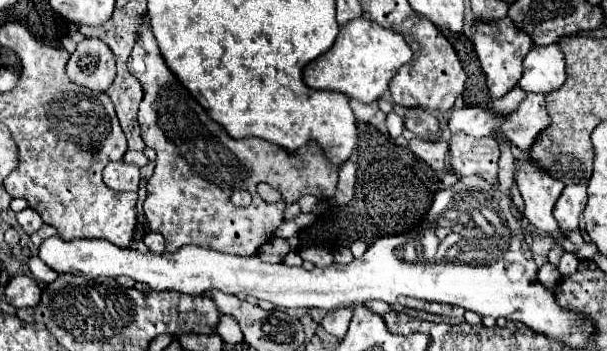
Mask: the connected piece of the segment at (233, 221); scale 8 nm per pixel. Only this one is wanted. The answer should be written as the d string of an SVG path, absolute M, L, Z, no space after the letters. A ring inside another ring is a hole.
M141 19L141 29L129 57L129 71L145 91L139 105L141 137L147 147L157 151L143 211L151 231L165 237L169 253L175 253L181 245L197 245L229 255L255 255L283 223L283 207L267 205L255 191L257 183L275 187L285 197L285 203L295 203L307 193L325 201L335 197L339 167L325 157L315 141L291 153L263 139L259 143L237 141L219 123L213 123L209 113L167 67L147 19ZM235 189L251 193L253 201L249 207L235 207L229 201Z

